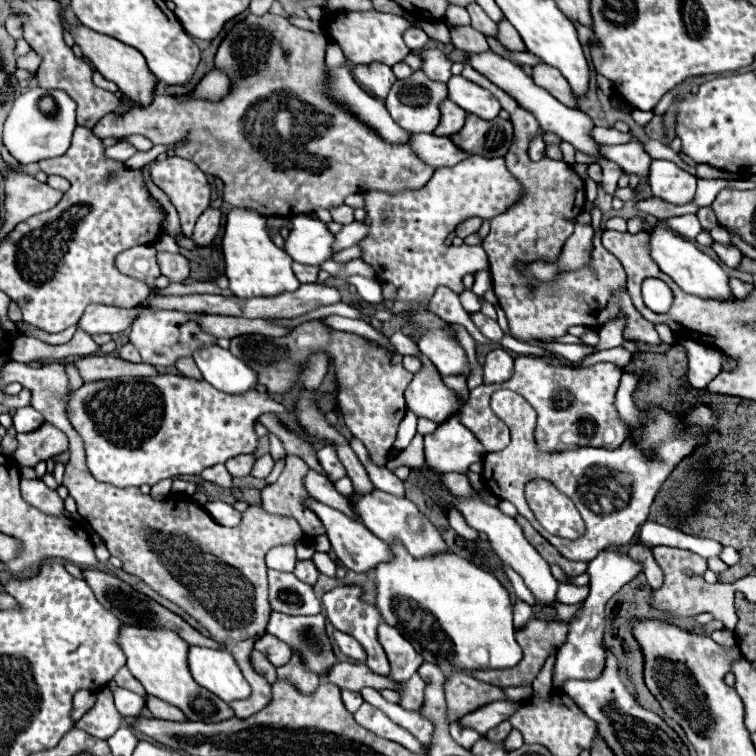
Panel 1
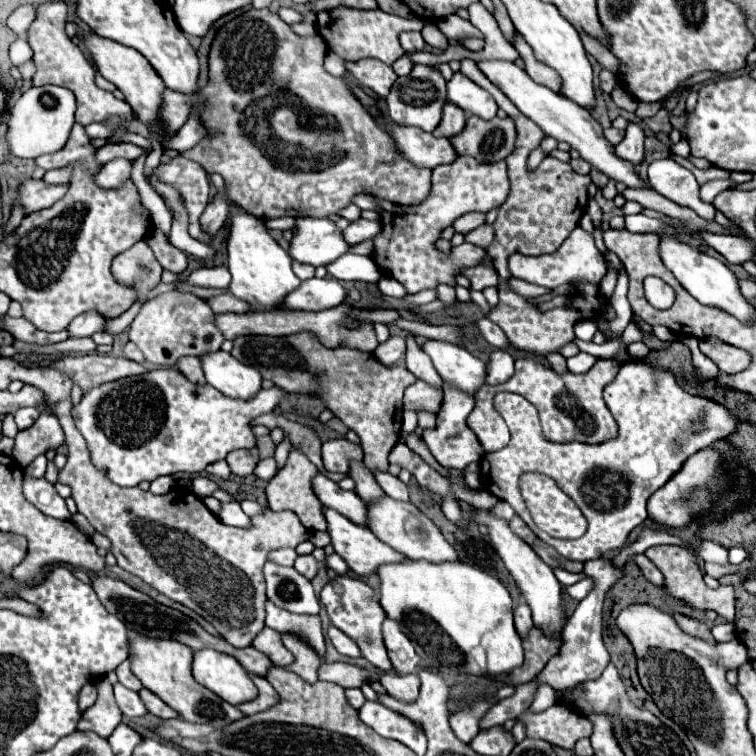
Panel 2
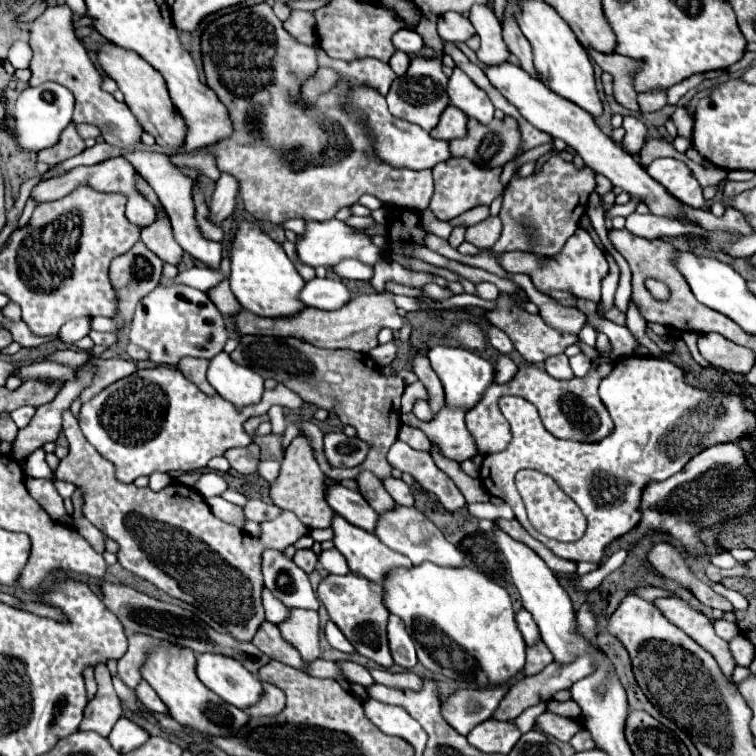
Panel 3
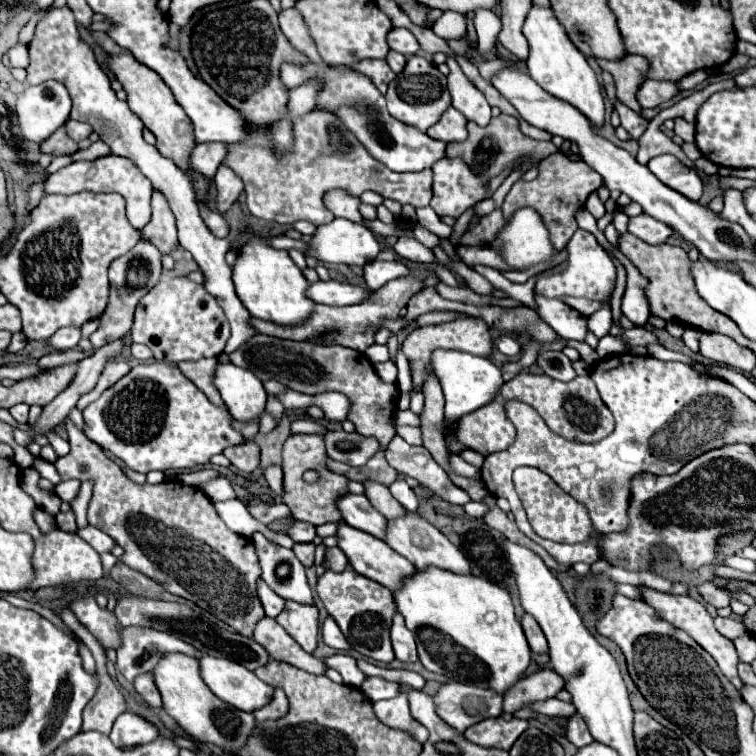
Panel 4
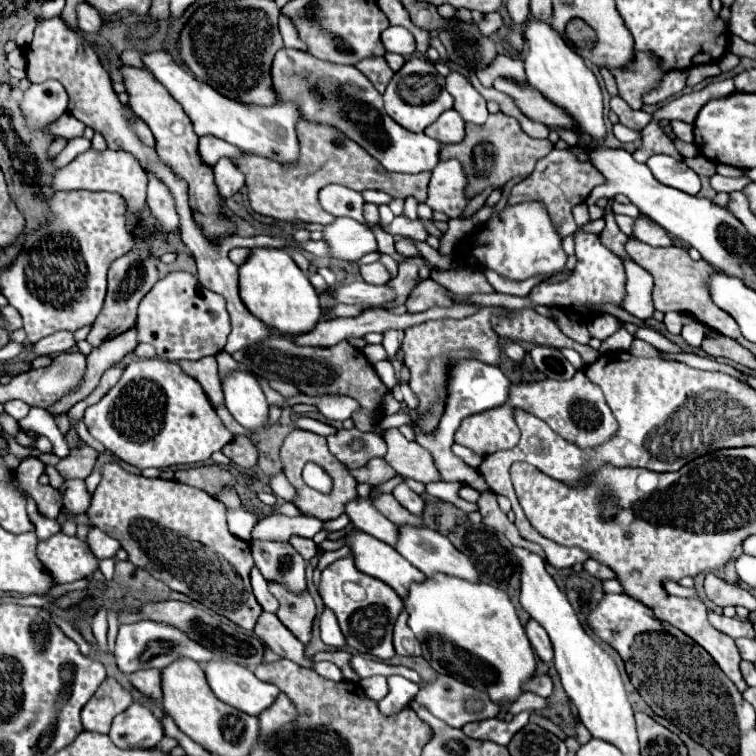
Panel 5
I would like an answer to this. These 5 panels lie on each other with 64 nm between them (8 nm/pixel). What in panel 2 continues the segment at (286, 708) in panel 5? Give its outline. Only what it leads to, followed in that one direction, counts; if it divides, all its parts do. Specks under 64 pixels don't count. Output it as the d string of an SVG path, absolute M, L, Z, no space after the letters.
M248 672L248 676L250 676L250 680L256 684L256 688L258 688L258 696L256 696L254 700L250 700L250 702L238 704L238 710L240 710L240 712L245 716L251 716L262 712L266 710L266 708L274 706L274 704L276 704L276 700L278 700L276 690L270 686L270 682L268 682L266 678L256 676L256 674L250 674L250 672Z

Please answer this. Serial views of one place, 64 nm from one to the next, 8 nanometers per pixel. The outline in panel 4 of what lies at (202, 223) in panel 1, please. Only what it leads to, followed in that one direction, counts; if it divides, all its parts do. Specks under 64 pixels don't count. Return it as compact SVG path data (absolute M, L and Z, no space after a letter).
M220 166L218 168L218 172L216 172L216 176L214 176L214 182L216 182L216 190L218 190L218 194L216 194L216 208L218 208L218 212L228 212L230 210L230 206L238 200L238 196L240 196L240 192L242 192L242 188L244 188L244 184L242 184L242 180L228 168L228 166Z

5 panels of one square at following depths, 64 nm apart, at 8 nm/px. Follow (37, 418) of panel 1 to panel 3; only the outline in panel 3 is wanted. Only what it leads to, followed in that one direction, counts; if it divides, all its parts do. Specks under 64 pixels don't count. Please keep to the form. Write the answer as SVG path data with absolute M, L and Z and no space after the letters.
M22 406L22 408L14 410L10 416L12 416L12 420L16 422L18 428L24 428L24 426L28 426L28 422L32 420L34 414L36 414L36 408L32 408L32 406Z

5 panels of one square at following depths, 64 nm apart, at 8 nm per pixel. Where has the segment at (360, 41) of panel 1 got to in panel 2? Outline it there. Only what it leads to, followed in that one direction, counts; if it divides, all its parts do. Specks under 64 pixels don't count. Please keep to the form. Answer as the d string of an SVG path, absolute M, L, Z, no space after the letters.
M338 6L334 10L324 10L318 14L318 32L326 40L328 48L342 56L344 60L362 60L362 58L378 58L384 64L394 64L404 50L400 48L400 32L404 30L422 30L424 22L420 18L400 18L388 12L376 10L354 10L346 6Z

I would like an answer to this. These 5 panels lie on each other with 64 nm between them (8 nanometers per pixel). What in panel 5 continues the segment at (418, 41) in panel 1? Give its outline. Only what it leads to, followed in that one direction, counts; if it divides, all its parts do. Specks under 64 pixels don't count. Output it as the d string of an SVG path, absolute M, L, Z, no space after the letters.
M400 26L386 28L386 32L382 34L382 42L388 52L396 52L400 56L408 56L416 52L414 36L406 28L400 28Z

